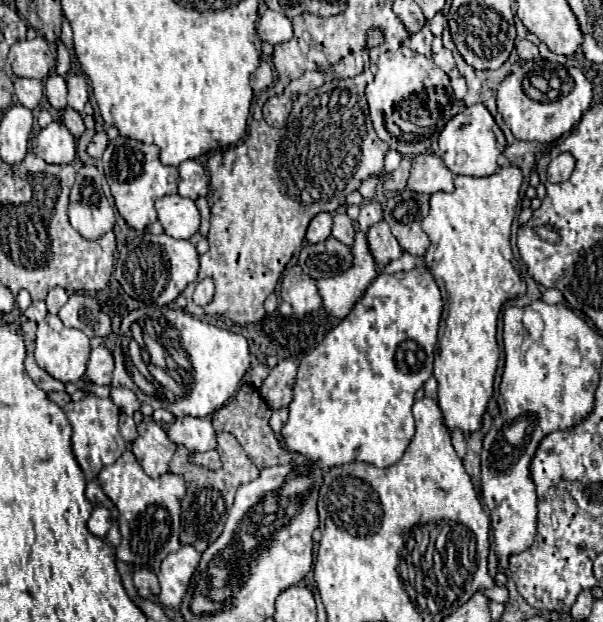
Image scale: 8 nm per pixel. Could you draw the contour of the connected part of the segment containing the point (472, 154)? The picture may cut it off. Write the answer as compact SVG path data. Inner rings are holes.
M484 104L466 106L460 110L440 132L438 138L440 150L438 156L446 164L446 168L452 174L464 174L464 176L490 176L498 168L498 156L504 152L506 140L500 132L498 124L494 122L492 114L486 110Z

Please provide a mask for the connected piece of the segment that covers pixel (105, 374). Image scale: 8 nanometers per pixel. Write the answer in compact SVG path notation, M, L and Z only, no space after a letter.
M98 346L90 354L88 368L86 368L86 374L84 376L92 384L110 386L110 382L112 382L112 370L114 370L114 358L112 358L110 350L106 346Z

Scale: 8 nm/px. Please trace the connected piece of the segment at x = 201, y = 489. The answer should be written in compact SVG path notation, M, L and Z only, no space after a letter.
M220 432L218 434L218 454L222 458L222 470L212 472L204 466L198 466L190 462L190 450L184 446L178 446L172 462L170 462L170 472L182 476L186 480L186 496L182 500L182 532L180 532L180 544L190 544L198 552L204 552L220 534L226 522L226 512L228 512L228 502L234 498L236 488L244 482L256 480L260 470L248 460L246 452L242 450L240 442L236 436L230 432Z

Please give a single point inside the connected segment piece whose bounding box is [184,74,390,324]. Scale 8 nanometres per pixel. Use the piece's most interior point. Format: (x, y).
(277, 180)

